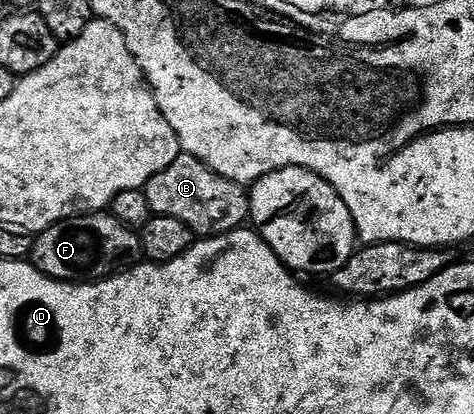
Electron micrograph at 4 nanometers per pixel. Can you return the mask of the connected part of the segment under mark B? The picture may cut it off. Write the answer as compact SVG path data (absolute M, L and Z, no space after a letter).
M181 152L178 159L174 159L174 163L170 163L170 167L166 167L166 171L158 171L158 175L151 177L143 188L144 194L146 195L146 203L150 203L153 214L157 217L169 217L170 219L182 219L182 223L186 223L186 227L190 227L193 234L199 235L201 238L205 237L217 237L223 233L229 233L235 229L241 228L249 220L250 217L250 193L245 186L239 185L236 181L226 179L222 175L218 175L210 167L206 167L196 157L191 157L189 153Z

